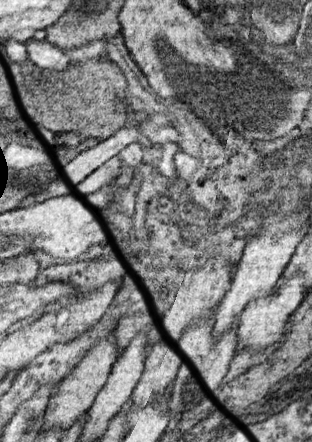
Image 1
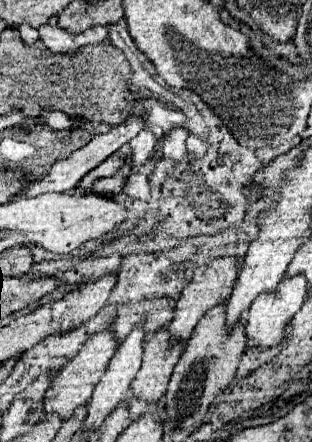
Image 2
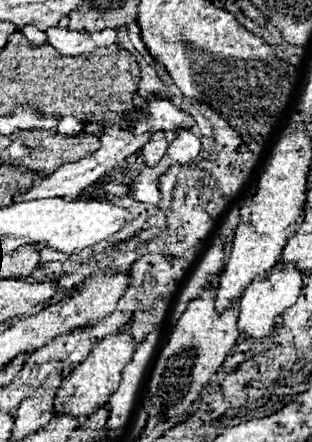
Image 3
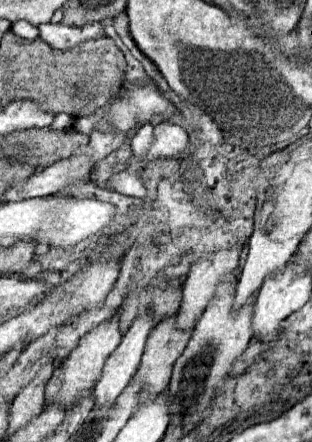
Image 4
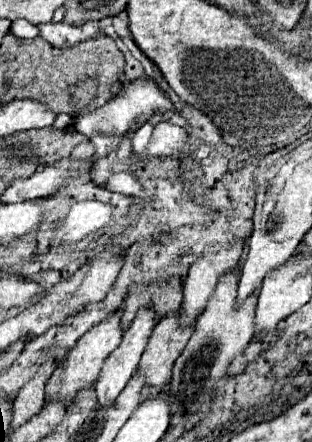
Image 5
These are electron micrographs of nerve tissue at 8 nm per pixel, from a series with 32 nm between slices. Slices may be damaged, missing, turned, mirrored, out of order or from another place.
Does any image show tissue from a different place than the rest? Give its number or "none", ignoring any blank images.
none

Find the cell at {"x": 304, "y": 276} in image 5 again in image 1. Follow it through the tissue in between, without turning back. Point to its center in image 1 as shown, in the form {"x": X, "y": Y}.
{"x": 261, "y": 326}

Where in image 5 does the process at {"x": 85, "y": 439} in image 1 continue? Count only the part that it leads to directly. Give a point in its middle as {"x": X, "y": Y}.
{"x": 118, "y": 369}

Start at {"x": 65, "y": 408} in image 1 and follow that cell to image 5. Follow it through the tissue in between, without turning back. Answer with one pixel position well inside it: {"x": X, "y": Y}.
{"x": 81, "y": 367}

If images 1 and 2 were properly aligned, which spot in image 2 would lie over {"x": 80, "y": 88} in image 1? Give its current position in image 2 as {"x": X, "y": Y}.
{"x": 89, "y": 74}

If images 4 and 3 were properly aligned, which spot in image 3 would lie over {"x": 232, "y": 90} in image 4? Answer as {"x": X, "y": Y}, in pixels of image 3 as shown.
{"x": 249, "y": 98}

